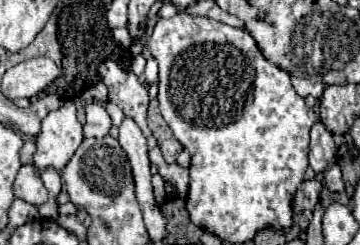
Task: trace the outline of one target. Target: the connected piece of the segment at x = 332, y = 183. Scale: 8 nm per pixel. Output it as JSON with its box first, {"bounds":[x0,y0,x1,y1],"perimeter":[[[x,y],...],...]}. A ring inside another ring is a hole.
{"bounds":[324,165,344,193],"perimeter":[[[332,165],[326,169],[324,173],[324,185],[336,193],[336,191],[344,191],[344,183],[342,183],[342,175],[340,175],[340,167],[338,165]]]}

